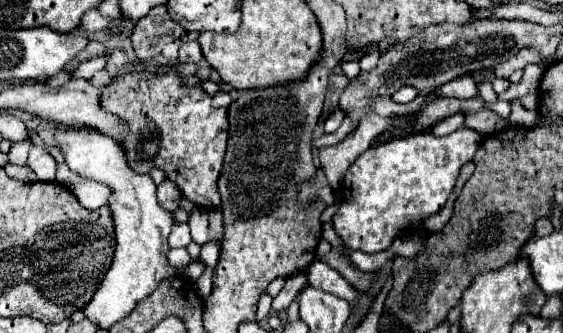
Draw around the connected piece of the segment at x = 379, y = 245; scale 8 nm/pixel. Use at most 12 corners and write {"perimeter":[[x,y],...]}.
{"perimeter":[[482,136],[370,146],[332,216],[346,246],[390,248],[444,208]]}

